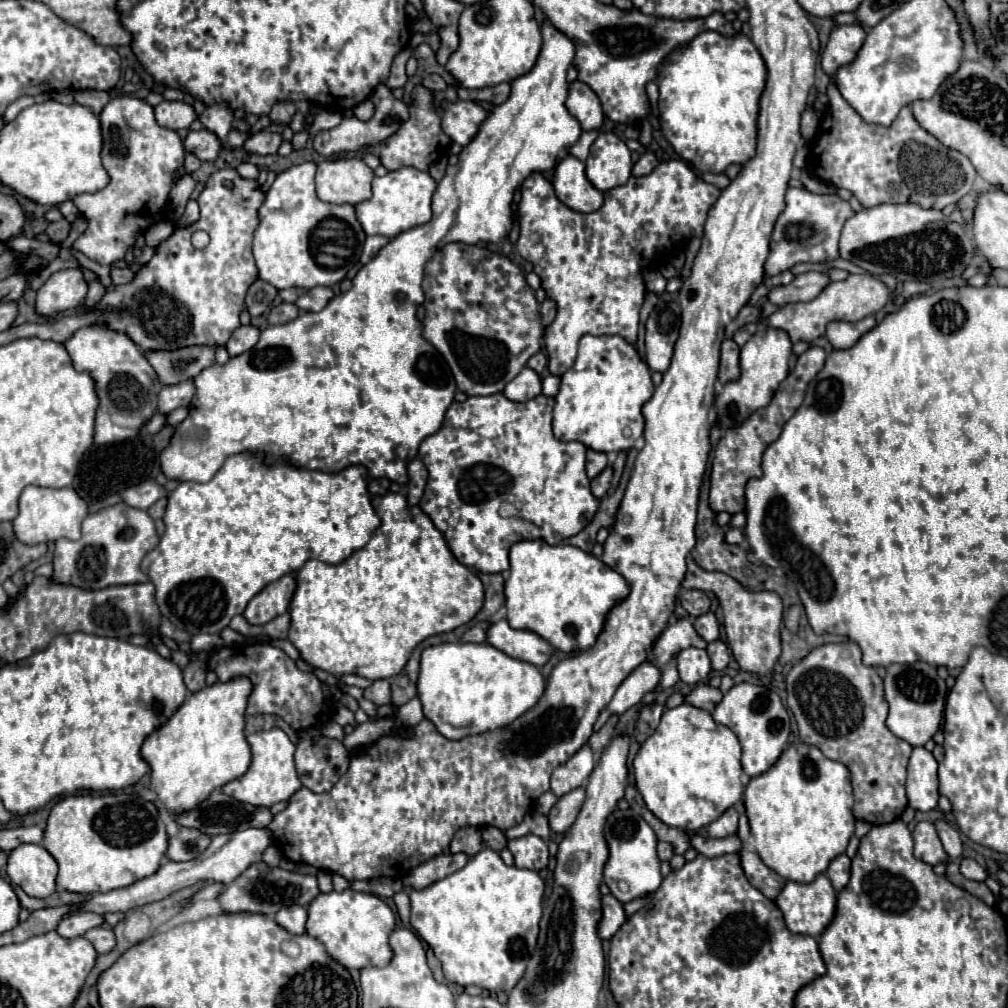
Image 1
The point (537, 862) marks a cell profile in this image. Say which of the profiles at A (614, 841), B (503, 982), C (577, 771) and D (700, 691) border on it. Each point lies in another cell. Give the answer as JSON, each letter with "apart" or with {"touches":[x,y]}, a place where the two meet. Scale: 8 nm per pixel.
{"A":"apart","B":{"touches":[527,868]},"C":"apart","D":"apart"}

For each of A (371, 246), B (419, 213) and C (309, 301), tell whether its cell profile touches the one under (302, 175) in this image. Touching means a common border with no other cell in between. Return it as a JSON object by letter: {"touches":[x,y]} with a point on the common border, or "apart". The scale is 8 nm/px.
{"A":{"touches":[362,248]},"B":{"touches":[358,221]},"C":{"touches":[317,286]}}

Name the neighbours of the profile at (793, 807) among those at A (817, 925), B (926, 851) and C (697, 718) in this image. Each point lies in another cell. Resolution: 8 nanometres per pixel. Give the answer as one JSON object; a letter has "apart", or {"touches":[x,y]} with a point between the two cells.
{"A":{"touches":[807,882]},"B":"apart","C":{"touches":[743,789]}}

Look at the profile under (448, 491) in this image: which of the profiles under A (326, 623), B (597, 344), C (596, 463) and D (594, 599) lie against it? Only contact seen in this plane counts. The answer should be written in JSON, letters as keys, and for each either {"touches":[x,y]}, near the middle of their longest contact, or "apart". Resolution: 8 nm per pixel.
{"A":{"touches":[446,540]},"B":{"touches":[559,438]},"C":{"touches":[585,465]},"D":{"touches":[524,539]}}

